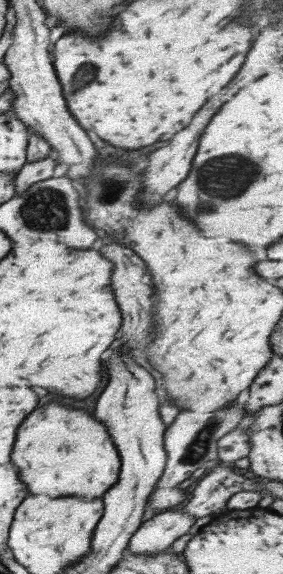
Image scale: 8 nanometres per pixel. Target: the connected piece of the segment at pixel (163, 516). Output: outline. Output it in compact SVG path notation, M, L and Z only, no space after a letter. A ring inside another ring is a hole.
M165 510L140 524L136 533L131 537L128 549L133 554L144 554L145 556L159 554L170 549L172 543L182 535L196 530L199 524L196 519L188 515L184 510Z

